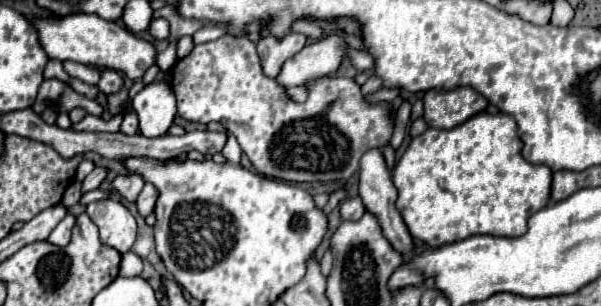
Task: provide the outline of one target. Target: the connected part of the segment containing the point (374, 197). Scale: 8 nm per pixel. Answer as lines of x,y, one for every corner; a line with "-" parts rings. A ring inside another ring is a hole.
370,149
362,155
360,159
360,181
358,181
358,193
360,193
360,199
364,201
364,207
374,213
382,225
382,231
384,231
384,237
392,243
392,247
400,253
408,253
412,249
412,237
396,209
396,187
392,183
392,175
386,167
386,161
384,161
384,155
380,149

